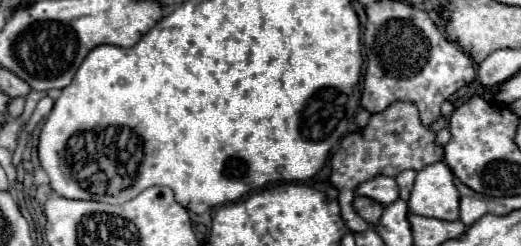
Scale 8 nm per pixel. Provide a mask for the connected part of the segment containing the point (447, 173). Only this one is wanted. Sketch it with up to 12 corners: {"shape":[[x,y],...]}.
{"shape":[[446,162],[418,172],[408,208],[458,220],[460,194]]}

